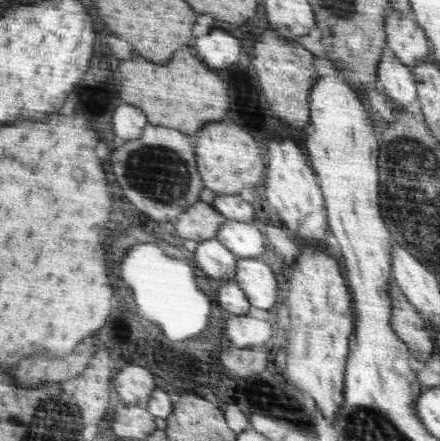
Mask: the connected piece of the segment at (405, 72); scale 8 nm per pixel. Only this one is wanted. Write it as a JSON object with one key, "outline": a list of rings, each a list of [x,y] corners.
{"outline":[[[384,54],[383,60],[379,61],[377,83],[391,103],[402,103],[396,108],[408,107],[406,103],[412,103],[418,97],[418,83],[410,77],[410,69],[391,54]]]}

